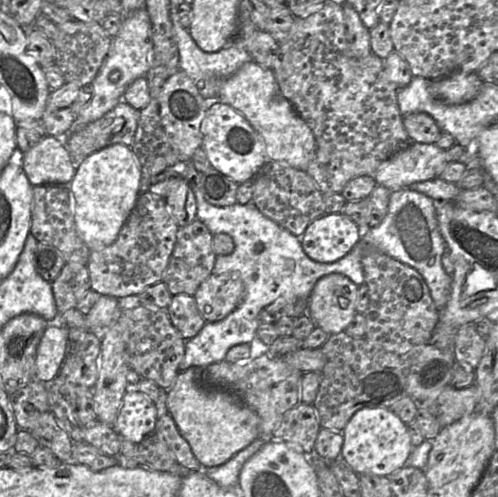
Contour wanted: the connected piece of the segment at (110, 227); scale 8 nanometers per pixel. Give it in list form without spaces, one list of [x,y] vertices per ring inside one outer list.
[[[116,143],[88,155],[76,168],[69,183],[77,232],[90,251],[111,245],[136,205],[140,194],[141,169],[131,147]]]

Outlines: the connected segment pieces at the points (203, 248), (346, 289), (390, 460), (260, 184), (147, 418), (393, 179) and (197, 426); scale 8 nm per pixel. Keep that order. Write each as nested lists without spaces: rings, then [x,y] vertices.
[[[194,219],[189,225],[179,228],[162,281],[173,296],[179,294],[193,296],[200,284],[213,273],[216,256],[213,249],[213,234],[204,223]]]
[[[331,273],[320,278],[313,287],[307,314],[327,334],[346,329],[357,313],[358,286],[347,276]]]
[[[364,407],[358,410],[342,430],[341,457],[357,475],[371,474],[388,477],[405,467],[413,445],[405,424],[391,409]]]
[[[267,160],[252,180],[252,202],[255,206],[263,215],[297,237],[303,235],[312,221],[326,213],[322,193],[306,171],[279,161]]]
[[[131,388],[123,396],[113,429],[122,440],[137,445],[156,432],[157,421],[156,403],[148,395]]]
[[[410,142],[384,160],[374,173],[378,185],[397,191],[415,182],[438,178],[448,164],[445,150],[435,143]]]
[[[191,367],[179,372],[167,391],[169,414],[182,437],[190,445],[193,454],[205,467],[226,463],[239,451],[260,438],[260,418],[234,395],[224,390],[208,390],[198,384],[198,372],[202,368]]]

